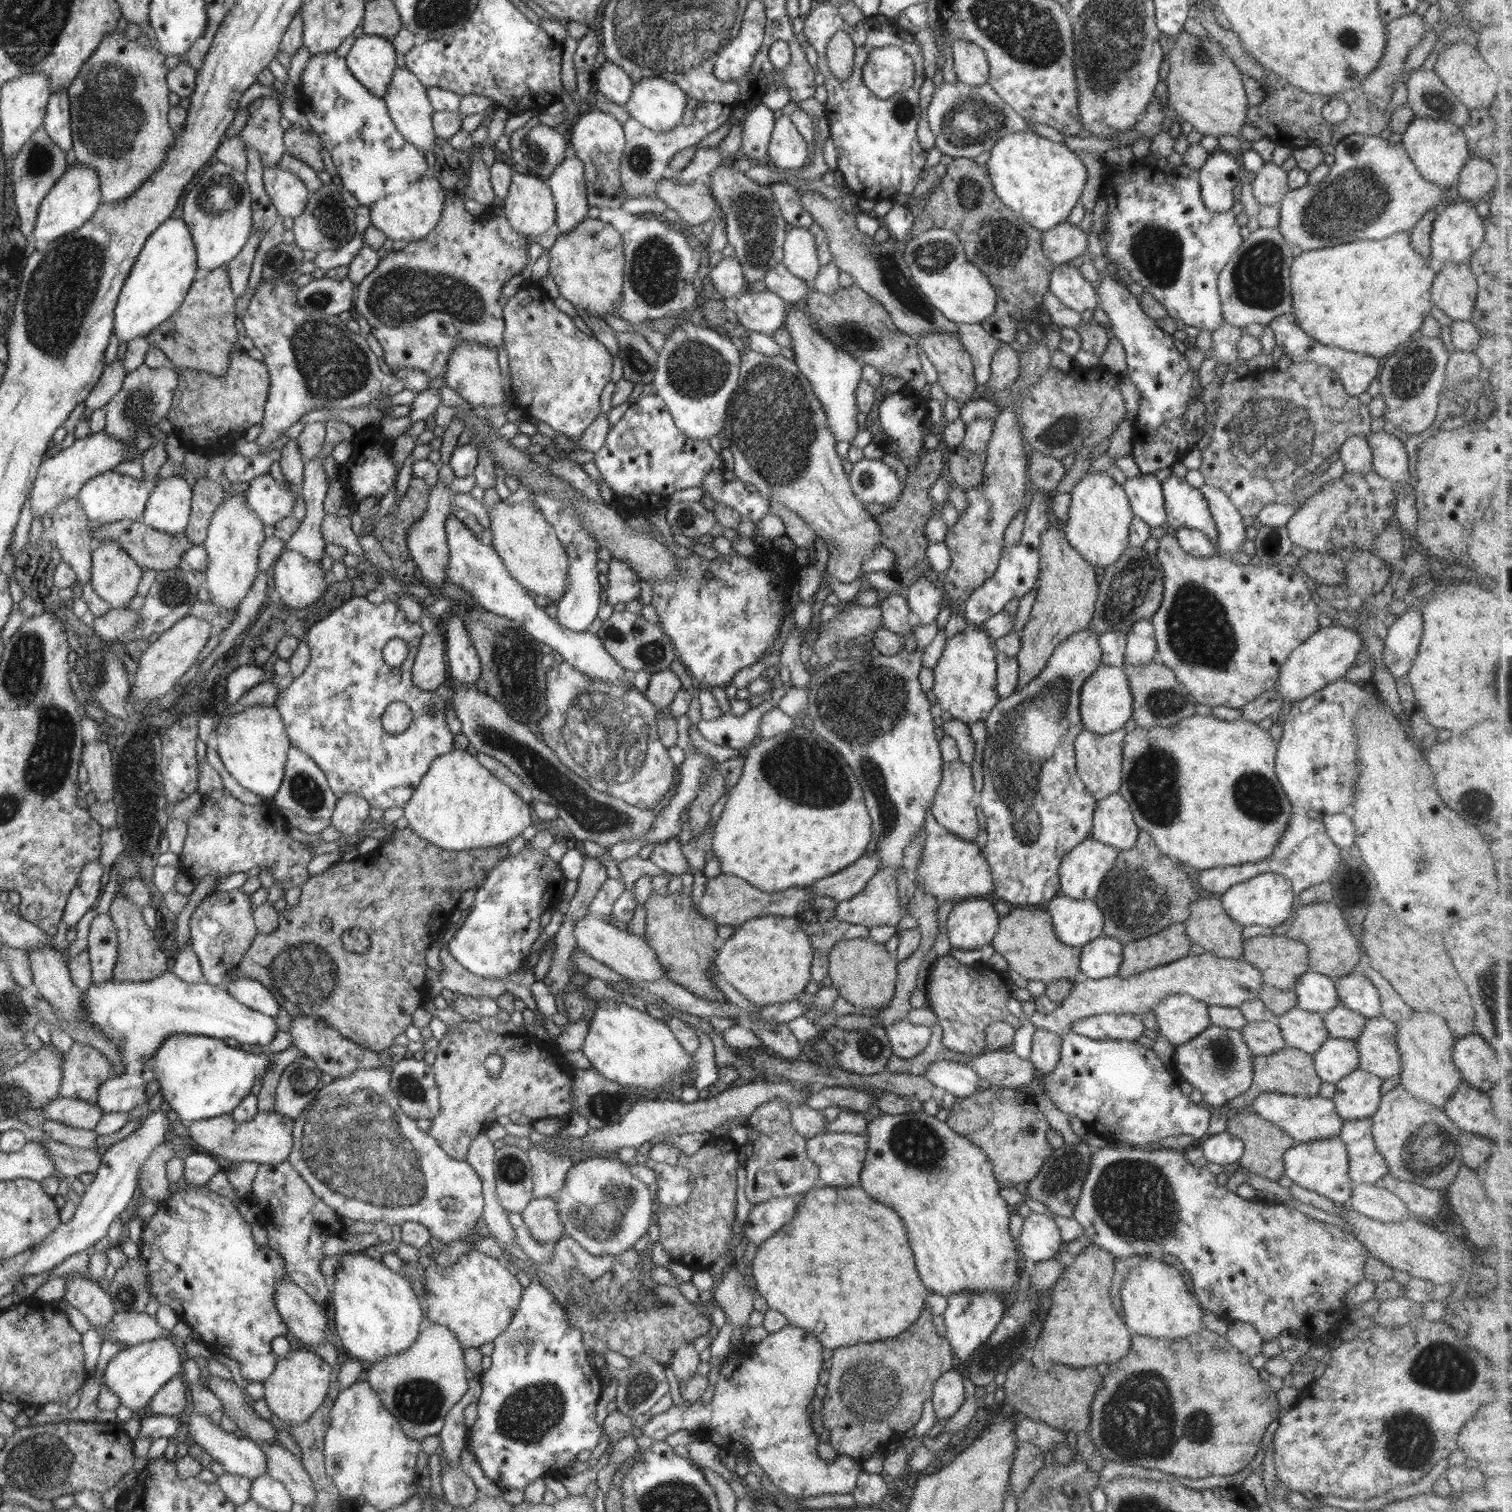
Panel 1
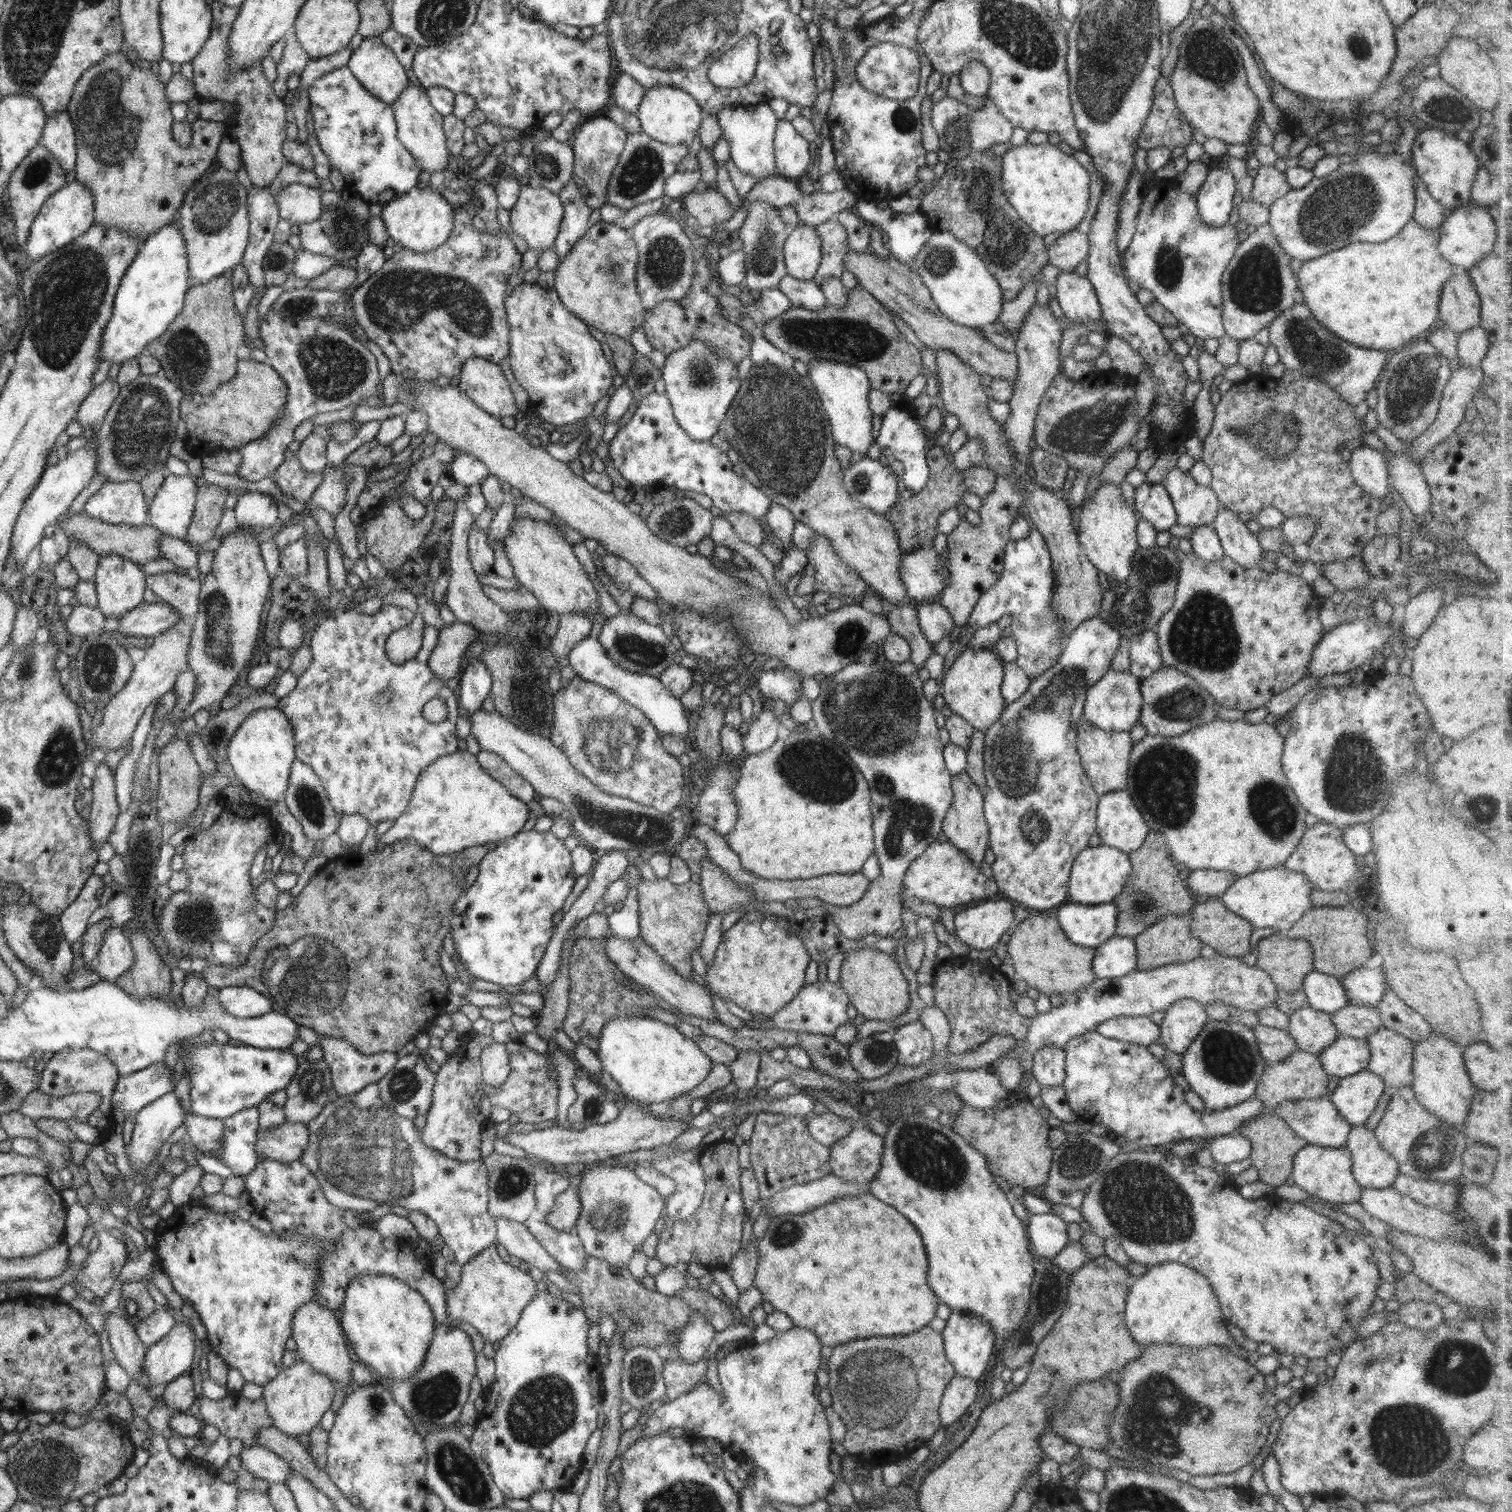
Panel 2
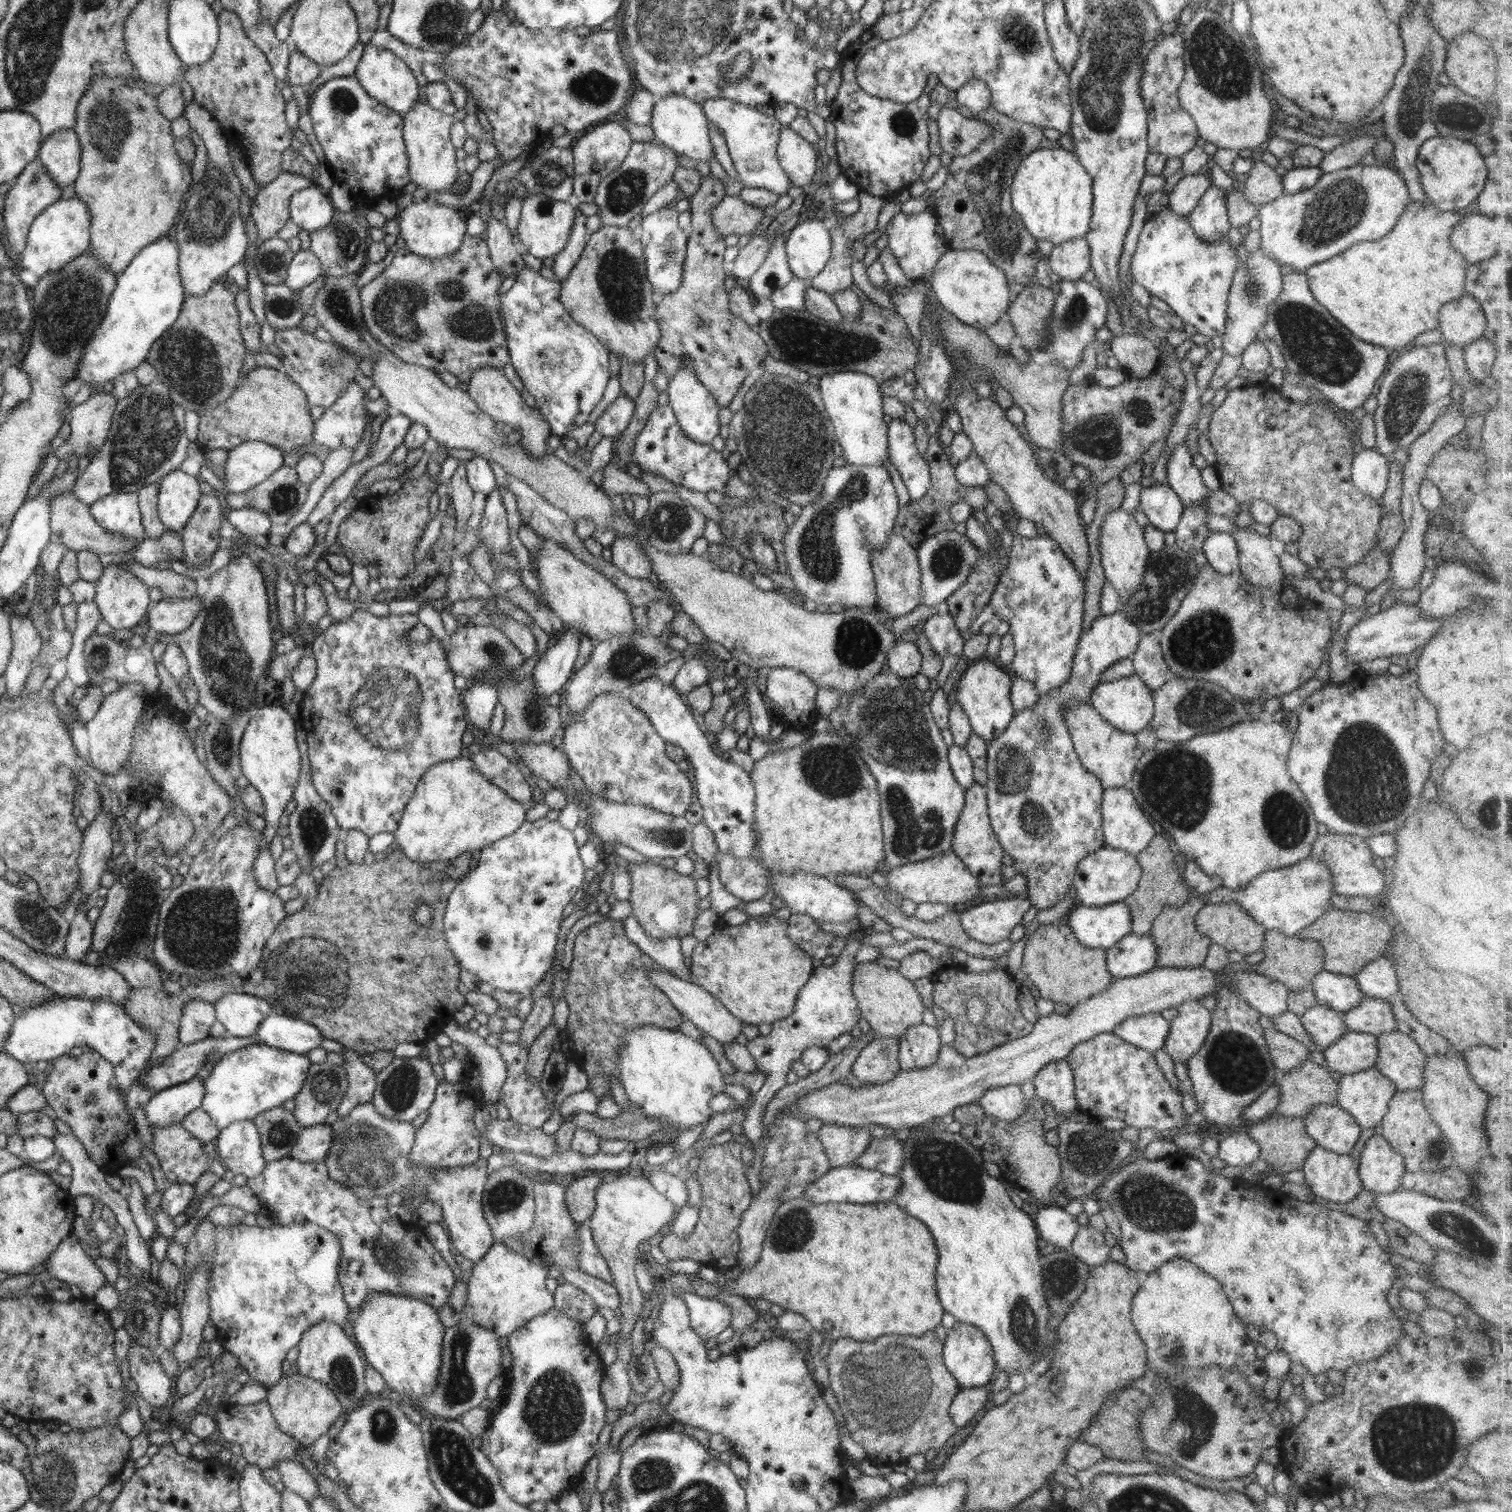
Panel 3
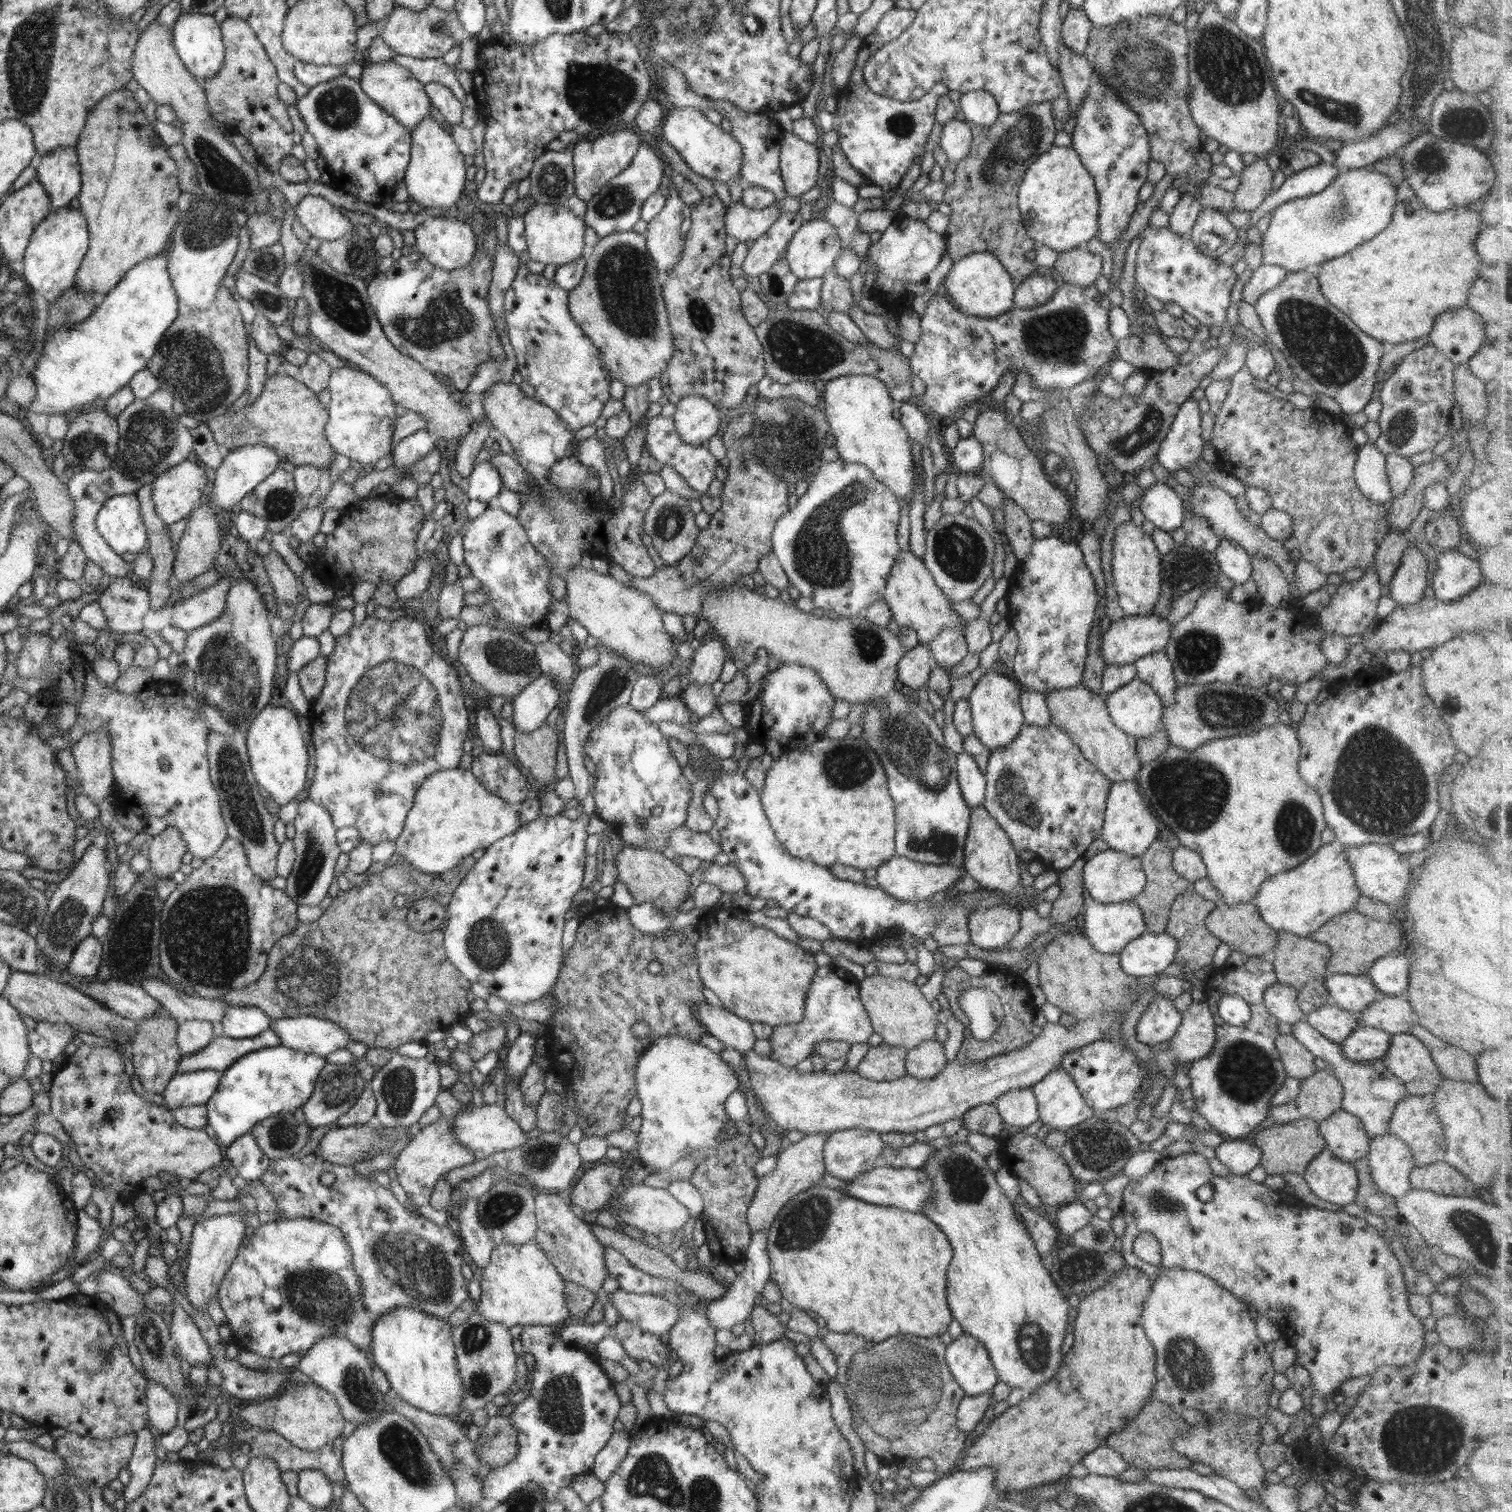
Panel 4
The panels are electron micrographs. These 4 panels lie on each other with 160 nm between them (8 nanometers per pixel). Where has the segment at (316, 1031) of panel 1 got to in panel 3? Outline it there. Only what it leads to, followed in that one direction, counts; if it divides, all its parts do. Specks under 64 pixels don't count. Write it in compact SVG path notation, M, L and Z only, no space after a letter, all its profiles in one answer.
M342 1050L347 1089L337 1112L344 1118L358 1104L371 1102L375 1091L376 1073L362 1061L361 1055L352 1050Z

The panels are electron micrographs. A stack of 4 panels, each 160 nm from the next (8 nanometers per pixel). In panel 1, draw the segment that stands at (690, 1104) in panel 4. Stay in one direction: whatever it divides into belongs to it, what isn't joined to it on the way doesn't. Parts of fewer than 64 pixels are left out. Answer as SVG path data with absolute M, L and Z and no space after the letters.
M610 999L597 1000L595 1009L592 1011L593 1017L589 1022L589 1027L587 1027L587 1036L584 1046L582 1046L582 1052L590 1060L591 1067L608 1080L621 1085L640 1087L656 1094L664 1084L672 1082L675 1076L684 1071L687 1072L693 1065L691 1054L687 1053L680 1042L676 1040L669 1026L660 1019L652 1017L649 1013Z

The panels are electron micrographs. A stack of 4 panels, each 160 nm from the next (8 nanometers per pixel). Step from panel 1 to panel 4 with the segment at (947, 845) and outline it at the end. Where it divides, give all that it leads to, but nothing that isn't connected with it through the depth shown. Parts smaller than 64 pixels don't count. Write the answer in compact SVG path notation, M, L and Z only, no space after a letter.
M896 855L877 868L875 879L880 884L880 888L894 899L916 903L928 901L936 893L952 889L956 882L964 876L964 873L965 869L960 867L918 862Z

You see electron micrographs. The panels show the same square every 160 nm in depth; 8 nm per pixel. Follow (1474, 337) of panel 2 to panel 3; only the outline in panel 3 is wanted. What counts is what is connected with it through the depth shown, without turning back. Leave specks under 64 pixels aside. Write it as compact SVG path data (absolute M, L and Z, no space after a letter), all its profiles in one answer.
M1484 336L1477 338L1462 350L1466 368L1472 378L1491 390L1491 366L1494 365L1498 350Z

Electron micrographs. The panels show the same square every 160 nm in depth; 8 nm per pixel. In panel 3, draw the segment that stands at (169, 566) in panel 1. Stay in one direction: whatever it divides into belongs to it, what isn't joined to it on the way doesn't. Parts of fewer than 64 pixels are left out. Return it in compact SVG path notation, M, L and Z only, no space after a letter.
M72 491L57 492L51 498L50 526L54 534L58 534L61 542L68 549L75 551L92 551L96 554L132 553L137 548L137 542L129 538L117 537L109 533L103 526L93 519L90 507L82 502Z

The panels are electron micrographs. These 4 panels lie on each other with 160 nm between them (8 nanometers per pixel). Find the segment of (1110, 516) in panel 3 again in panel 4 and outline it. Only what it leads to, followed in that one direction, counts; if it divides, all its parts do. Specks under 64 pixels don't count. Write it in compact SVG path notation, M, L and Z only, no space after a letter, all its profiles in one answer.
M1124 521L1116 527L1112 549L1112 578L1118 593L1118 604L1128 615L1151 614L1161 593L1161 553L1151 535L1132 521Z

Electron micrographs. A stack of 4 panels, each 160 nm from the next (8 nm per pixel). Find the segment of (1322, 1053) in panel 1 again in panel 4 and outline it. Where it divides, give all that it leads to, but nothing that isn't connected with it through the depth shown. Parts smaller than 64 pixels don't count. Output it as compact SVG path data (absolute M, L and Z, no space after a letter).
M1358 1024L1352 1034L1340 1043L1340 1047L1348 1060L1366 1062L1383 1058L1390 1044L1392 1044L1392 1034L1378 1030L1378 1028Z

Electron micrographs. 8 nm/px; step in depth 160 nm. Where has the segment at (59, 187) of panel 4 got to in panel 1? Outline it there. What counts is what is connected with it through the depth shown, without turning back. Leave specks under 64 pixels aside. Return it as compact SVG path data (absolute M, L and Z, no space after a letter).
M64 90L49 96L43 127L58 148L66 153L73 148L69 96Z

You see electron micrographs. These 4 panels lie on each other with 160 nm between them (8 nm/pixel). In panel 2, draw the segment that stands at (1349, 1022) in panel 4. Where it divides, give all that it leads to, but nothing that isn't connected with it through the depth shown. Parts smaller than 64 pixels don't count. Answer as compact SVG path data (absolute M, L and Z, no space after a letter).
M1309 1005L1289 1015L1287 1031L1298 1049L1317 1056L1340 1038L1330 1013L1316 1010Z

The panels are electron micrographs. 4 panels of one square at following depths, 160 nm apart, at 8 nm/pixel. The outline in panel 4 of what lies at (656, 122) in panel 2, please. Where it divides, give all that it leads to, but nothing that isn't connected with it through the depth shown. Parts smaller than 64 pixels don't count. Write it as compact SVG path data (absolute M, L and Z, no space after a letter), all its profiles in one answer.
M674 106L668 114L664 114L664 122L661 124L659 131L665 141L681 154L684 162L687 162L687 165L696 174L700 174L700 176L710 180L714 178L714 180L724 182L724 184L728 184L730 181L735 181L736 179L742 180L739 172L743 158L739 142L730 133L726 133L720 125L714 125L708 121L699 109Z

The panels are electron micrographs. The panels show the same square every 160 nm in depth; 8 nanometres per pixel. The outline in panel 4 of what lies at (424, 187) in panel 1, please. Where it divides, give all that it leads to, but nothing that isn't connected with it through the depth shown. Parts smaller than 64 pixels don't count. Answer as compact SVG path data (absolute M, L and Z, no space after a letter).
M444 216L426 218L413 230L414 249L444 270L465 267L476 252L476 236L469 224Z

